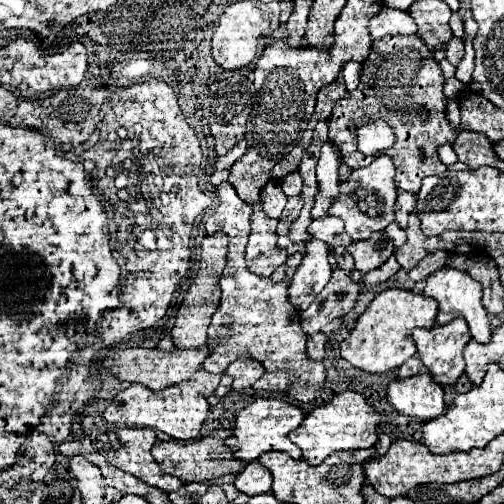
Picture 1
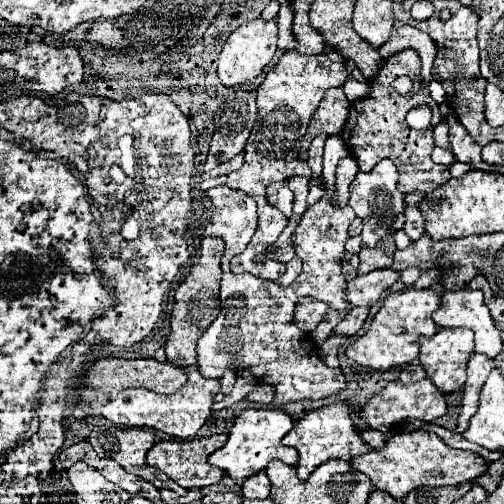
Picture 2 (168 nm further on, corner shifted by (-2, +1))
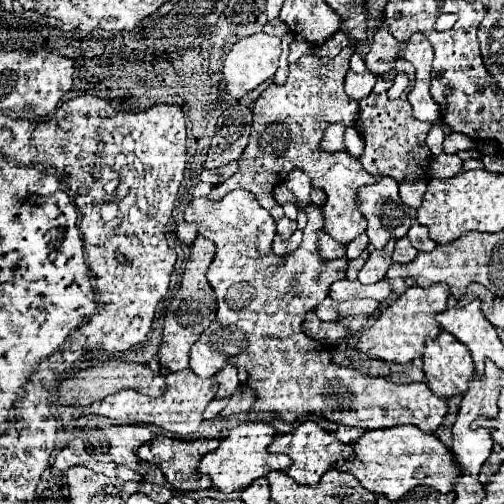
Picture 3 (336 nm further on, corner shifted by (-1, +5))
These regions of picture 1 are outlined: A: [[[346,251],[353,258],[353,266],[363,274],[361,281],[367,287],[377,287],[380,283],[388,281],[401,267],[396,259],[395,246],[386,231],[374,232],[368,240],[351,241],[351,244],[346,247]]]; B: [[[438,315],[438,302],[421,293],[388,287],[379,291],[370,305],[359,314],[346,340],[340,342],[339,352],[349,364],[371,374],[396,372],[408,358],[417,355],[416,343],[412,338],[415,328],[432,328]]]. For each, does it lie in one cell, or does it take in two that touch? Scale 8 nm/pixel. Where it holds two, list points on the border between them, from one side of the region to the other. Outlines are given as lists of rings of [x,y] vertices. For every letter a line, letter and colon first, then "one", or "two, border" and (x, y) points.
A: two, border (395, 252), (377, 267), (363, 275)
B: one

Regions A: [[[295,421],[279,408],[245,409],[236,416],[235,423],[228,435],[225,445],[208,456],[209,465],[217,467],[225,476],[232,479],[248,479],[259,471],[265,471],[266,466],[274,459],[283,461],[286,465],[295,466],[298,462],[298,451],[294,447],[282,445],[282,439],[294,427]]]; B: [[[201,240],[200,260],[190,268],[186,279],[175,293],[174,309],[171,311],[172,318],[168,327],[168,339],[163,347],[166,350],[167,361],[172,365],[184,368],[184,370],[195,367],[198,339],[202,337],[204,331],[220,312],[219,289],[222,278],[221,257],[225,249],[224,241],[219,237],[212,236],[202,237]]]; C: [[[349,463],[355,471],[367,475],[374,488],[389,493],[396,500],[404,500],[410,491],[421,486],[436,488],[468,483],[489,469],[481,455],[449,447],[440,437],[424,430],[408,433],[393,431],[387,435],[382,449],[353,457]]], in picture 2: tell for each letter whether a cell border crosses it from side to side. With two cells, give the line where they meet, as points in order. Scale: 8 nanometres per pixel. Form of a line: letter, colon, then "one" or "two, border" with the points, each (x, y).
A: one
B: one
C: one

